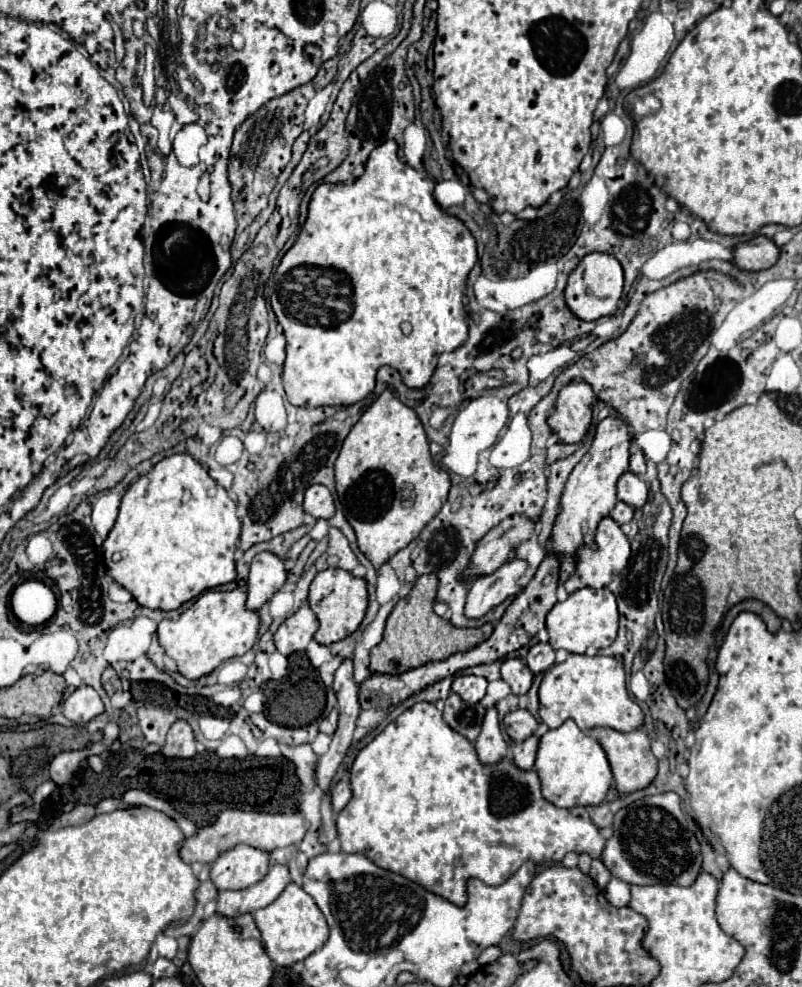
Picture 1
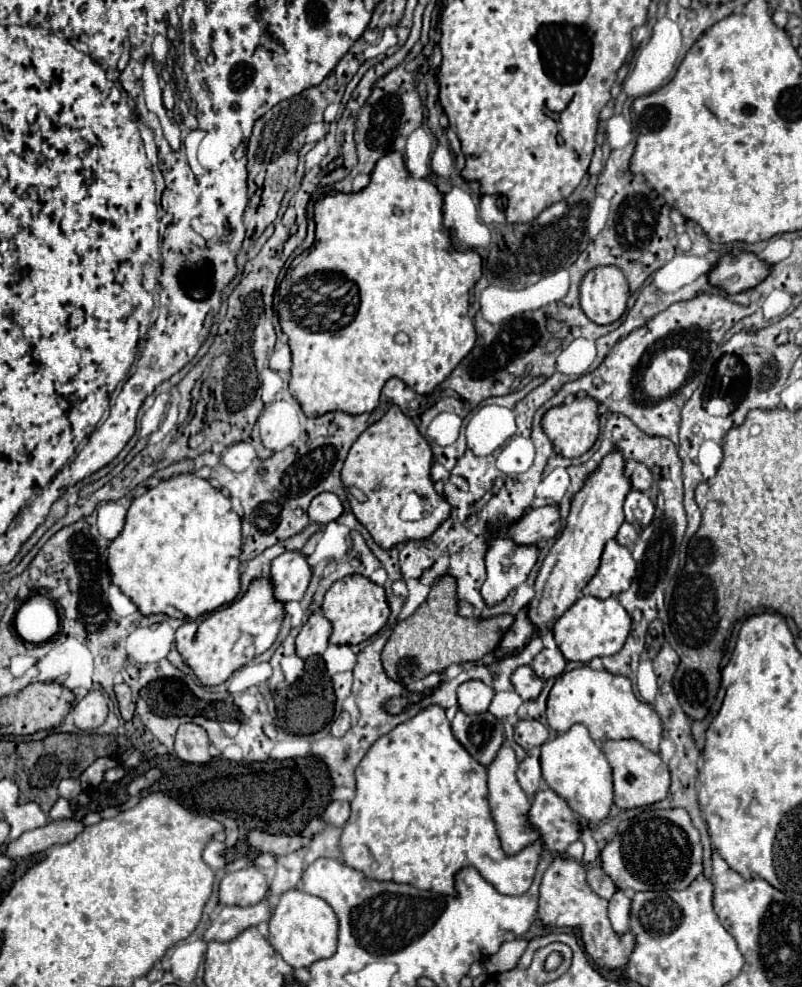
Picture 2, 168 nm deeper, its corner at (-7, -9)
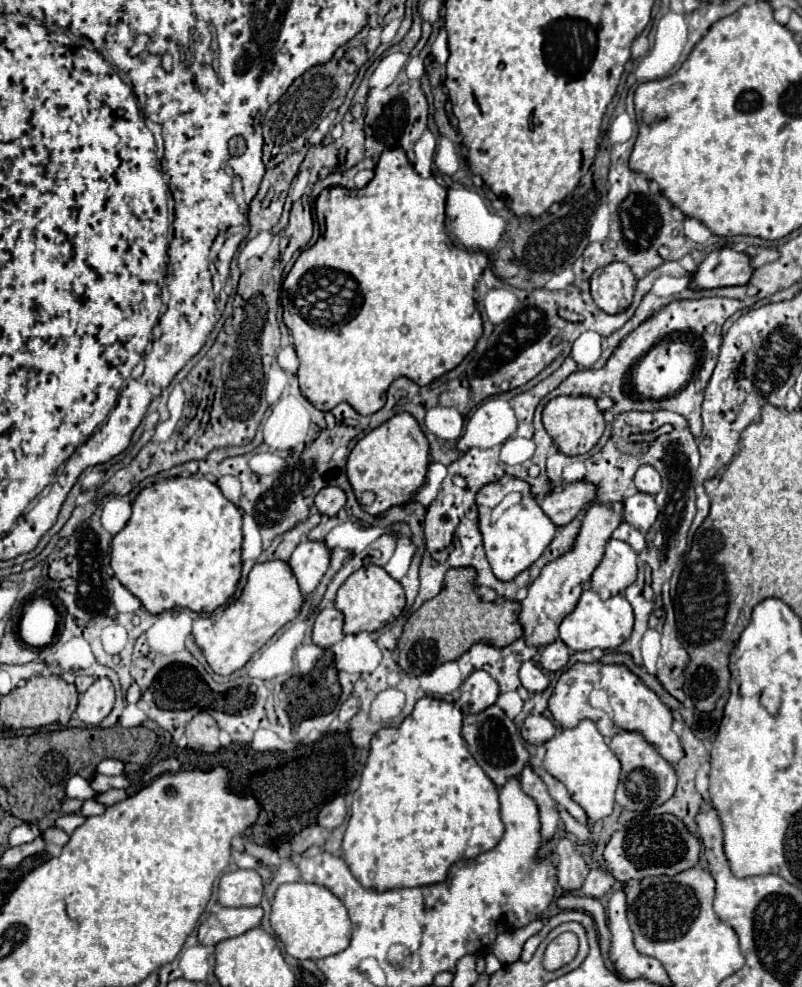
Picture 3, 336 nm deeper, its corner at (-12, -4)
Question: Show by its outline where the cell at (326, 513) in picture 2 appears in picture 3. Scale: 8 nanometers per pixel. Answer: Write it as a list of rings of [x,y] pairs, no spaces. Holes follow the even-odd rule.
[[[326,486],[316,494],[316,508],[320,514],[336,516],[344,506],[346,506],[346,494],[342,492],[342,488]]]

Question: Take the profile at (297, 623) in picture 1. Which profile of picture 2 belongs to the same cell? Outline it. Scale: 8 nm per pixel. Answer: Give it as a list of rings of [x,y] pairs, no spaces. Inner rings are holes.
[[[313,613],[303,625],[301,633],[297,635],[295,641],[297,655],[307,659],[311,655],[323,653],[329,645],[329,637],[331,637],[331,623],[321,613]]]

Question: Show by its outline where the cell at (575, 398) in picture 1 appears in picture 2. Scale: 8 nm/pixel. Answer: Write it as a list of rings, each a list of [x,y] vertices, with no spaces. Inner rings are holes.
[[[575,397],[569,403],[551,407],[543,415],[541,427],[563,457],[581,457],[593,447],[599,435],[597,401]]]

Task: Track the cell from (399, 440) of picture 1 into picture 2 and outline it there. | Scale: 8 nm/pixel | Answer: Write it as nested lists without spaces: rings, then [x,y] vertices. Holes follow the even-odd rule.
[[[391,407],[377,423],[367,427],[349,449],[347,461],[341,471],[341,481],[347,493],[351,487],[357,487],[367,495],[365,503],[359,503],[353,495],[349,495],[349,503],[353,515],[365,525],[365,529],[383,549],[391,549],[397,543],[407,543],[411,539],[425,539],[449,517],[451,507],[445,497],[435,491],[435,485],[431,481],[431,463],[433,453],[429,443],[425,441],[425,437],[421,437],[415,423],[399,407]],[[409,493],[417,493],[429,499],[429,503],[433,505],[431,515],[419,521],[403,521],[399,517],[399,511]]]

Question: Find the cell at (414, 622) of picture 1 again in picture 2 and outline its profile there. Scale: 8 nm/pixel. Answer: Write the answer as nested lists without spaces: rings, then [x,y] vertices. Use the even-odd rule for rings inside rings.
[[[443,575],[433,587],[429,597],[425,599],[419,609],[407,617],[405,621],[399,621],[383,649],[383,667],[387,675],[401,683],[409,685],[413,681],[419,681],[427,677],[429,673],[443,671],[451,663],[467,663],[467,661],[481,661],[483,657],[489,657],[495,653],[495,649],[501,643],[501,631],[505,635],[505,629],[513,625],[515,617],[511,613],[497,615],[491,619],[479,619],[479,617],[461,617],[459,615],[459,599],[457,599],[457,583],[451,575]]]

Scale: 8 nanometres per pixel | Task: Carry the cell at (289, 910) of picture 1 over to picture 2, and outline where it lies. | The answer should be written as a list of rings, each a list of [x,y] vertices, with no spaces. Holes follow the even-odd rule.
[[[299,889],[283,893],[269,919],[269,941],[273,949],[295,969],[309,967],[319,959],[331,957],[337,951],[337,931],[339,921],[331,905],[321,897],[303,893]]]

